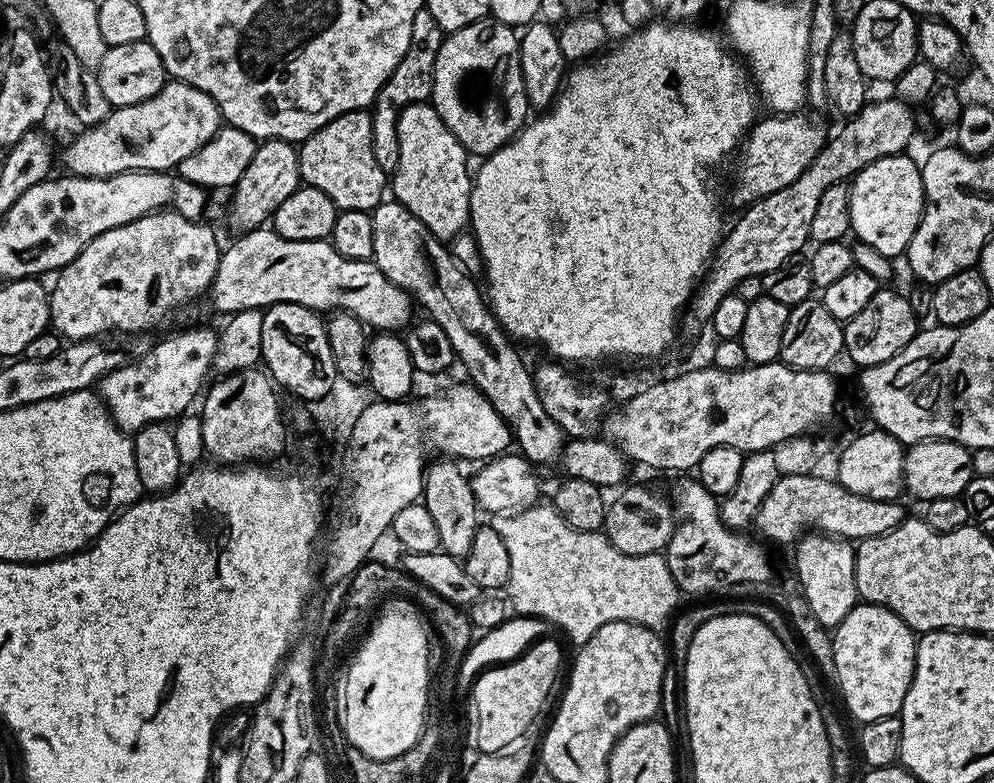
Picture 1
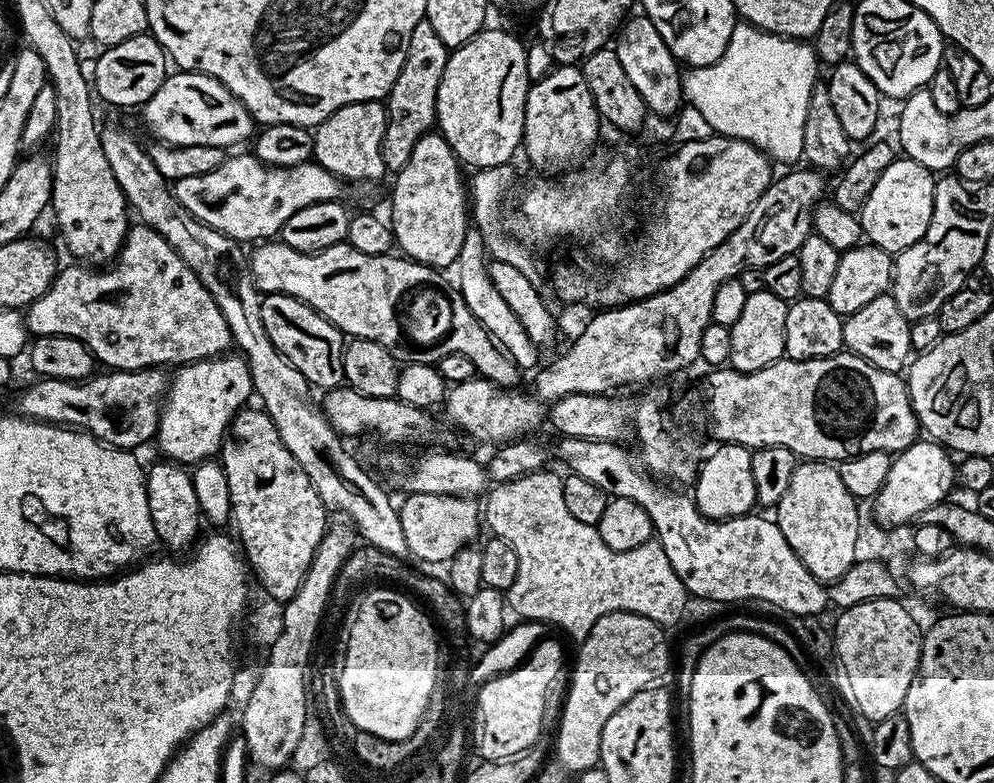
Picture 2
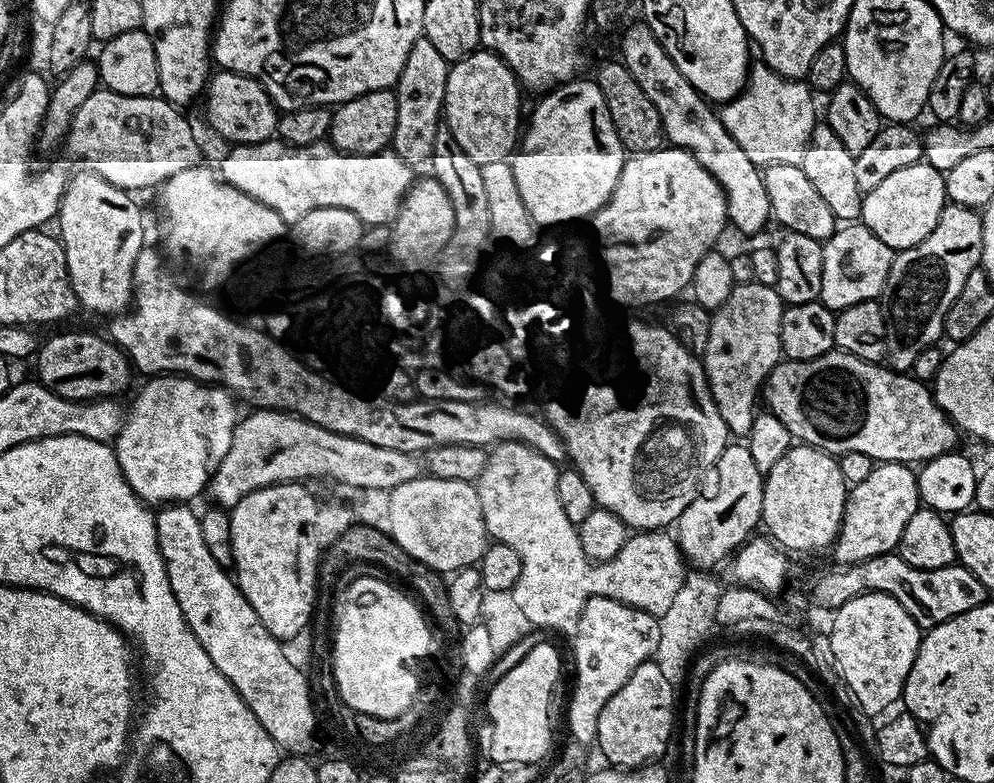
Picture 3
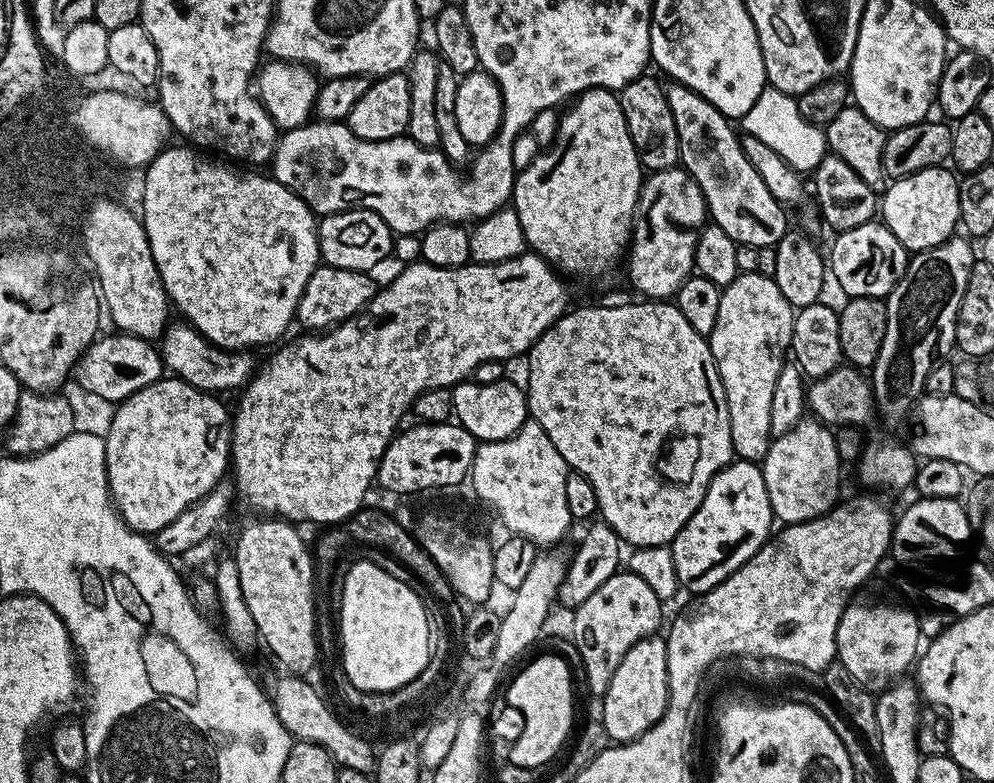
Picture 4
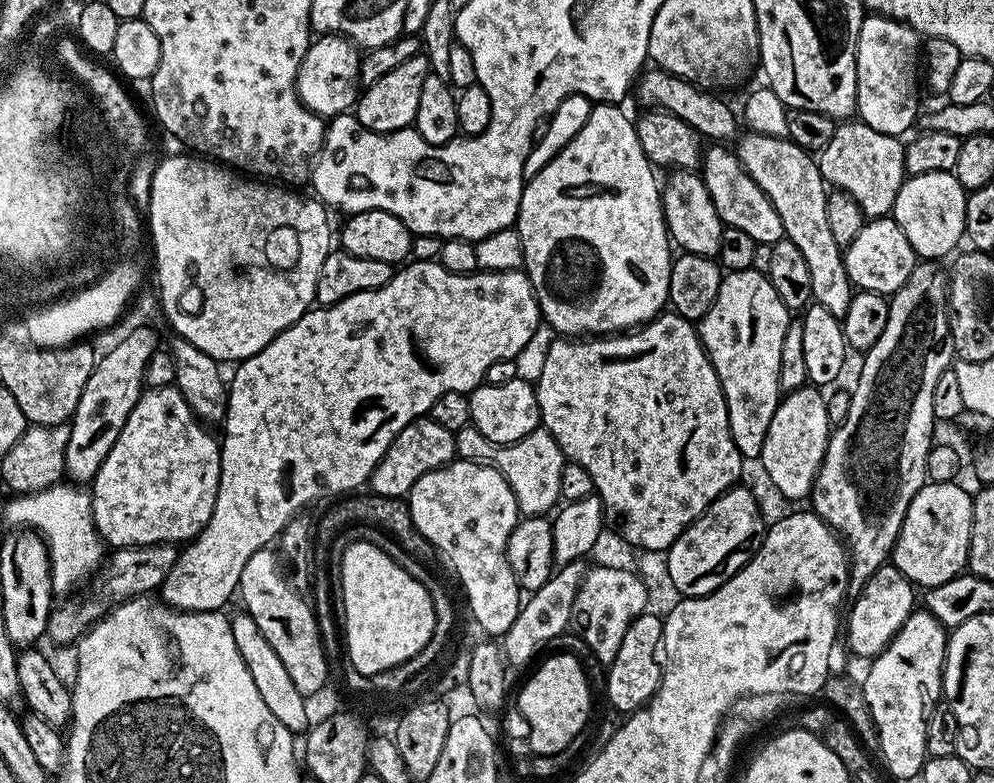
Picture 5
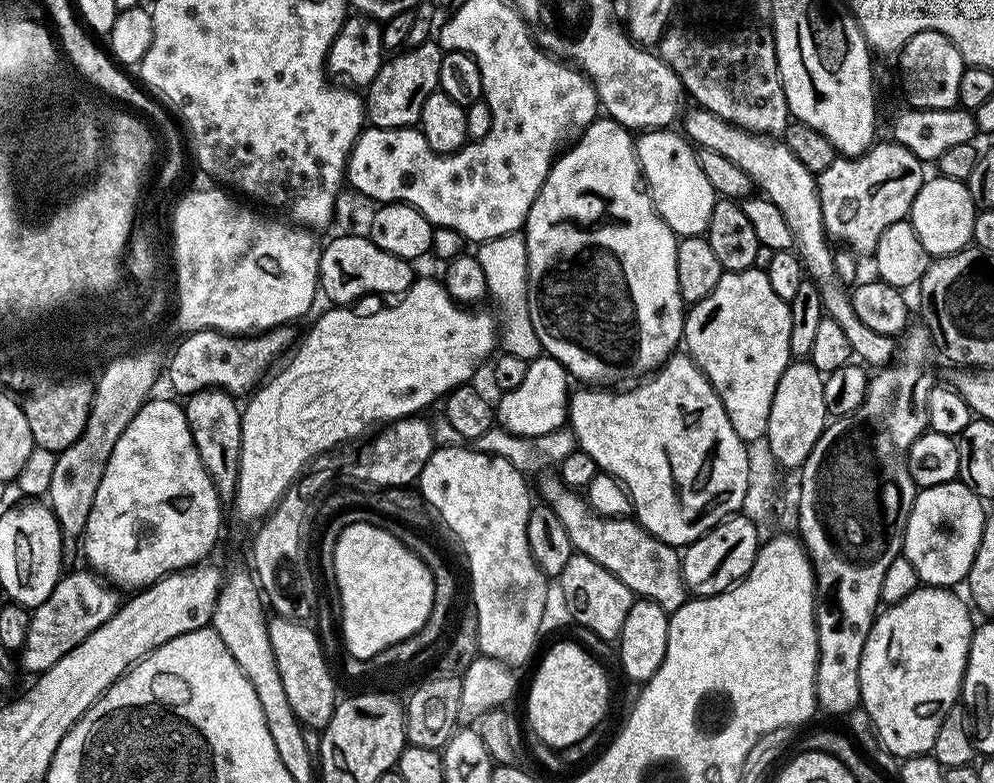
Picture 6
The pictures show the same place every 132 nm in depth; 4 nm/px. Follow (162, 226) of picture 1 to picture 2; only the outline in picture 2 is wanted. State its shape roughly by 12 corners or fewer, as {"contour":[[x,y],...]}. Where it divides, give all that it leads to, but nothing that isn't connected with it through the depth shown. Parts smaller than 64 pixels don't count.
{"contour":[[158,230],[61,267],[33,337],[117,372],[215,360],[230,326]]}

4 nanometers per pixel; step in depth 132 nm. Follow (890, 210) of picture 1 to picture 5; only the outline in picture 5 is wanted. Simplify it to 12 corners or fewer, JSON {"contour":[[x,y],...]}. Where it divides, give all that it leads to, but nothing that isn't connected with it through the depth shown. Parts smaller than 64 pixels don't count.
{"contour":[[950,172],[908,176],[890,215],[917,257],[965,239],[966,193]]}

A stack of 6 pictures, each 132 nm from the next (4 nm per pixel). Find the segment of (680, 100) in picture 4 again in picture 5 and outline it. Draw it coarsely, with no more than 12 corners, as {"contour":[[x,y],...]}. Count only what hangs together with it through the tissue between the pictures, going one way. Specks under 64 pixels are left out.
{"contour":[[712,146],[702,179],[722,223],[757,244],[785,239],[782,218],[735,151]]}

